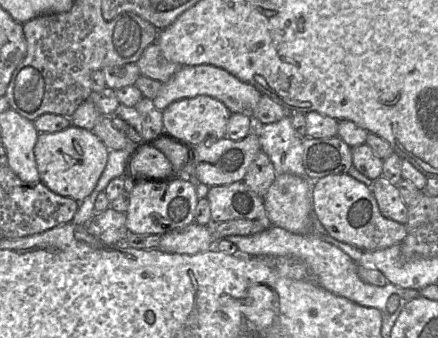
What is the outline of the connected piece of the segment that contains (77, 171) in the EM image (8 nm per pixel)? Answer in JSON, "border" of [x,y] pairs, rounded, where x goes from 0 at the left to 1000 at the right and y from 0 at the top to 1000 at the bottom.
{"border":[[[160,370],[123,393],[89,393],[78,435],[84,503],[96,538],[119,568],[187,598],[221,547],[244,476],[249,441],[205,385]]]}

